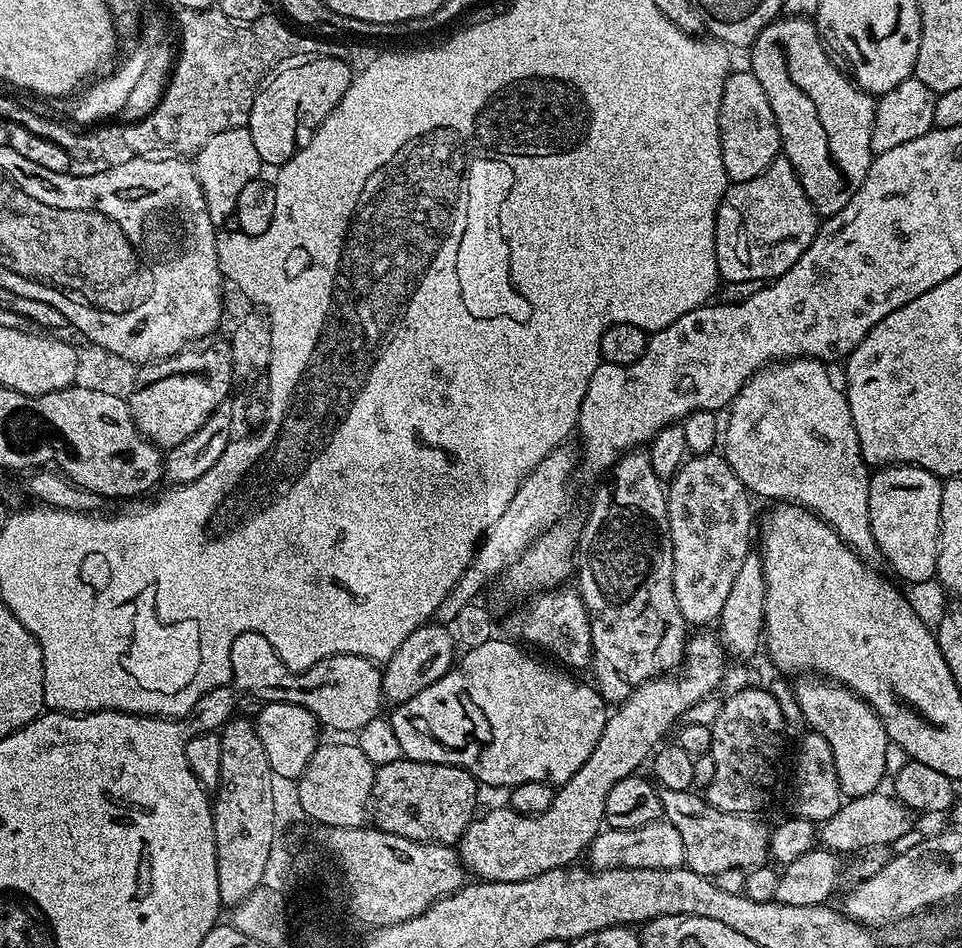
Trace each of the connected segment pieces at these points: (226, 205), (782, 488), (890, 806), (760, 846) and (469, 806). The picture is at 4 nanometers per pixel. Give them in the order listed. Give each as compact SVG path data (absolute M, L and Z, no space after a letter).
M247 127L231 128L222 134L214 134L208 147L195 153L194 167L198 182L202 186L202 194L206 198L206 210L210 210L210 218L217 226L224 226L227 220L229 223L235 217L238 194L242 194L246 182L261 175L262 161Z
M788 358L783 362L772 362L767 366L758 369L742 386L742 390L732 400L727 409L726 423L722 428L722 455L724 461L738 474L742 486L748 489L753 497L765 496L768 502L787 502L789 504L798 504L801 508L807 508L815 516L826 521L836 533L842 537L865 561L872 562L877 559L878 549L874 542L874 534L870 530L870 518L868 517L868 478L870 475L869 465L865 464L862 458L862 450L858 442L858 434L854 430L854 418L850 414L848 397L838 385L832 381L832 376L828 373L829 365L822 360L813 360L811 358Z
M877 790L865 796L854 796L845 799L834 818L823 821L818 828L818 840L827 851L837 854L844 852L863 853L865 850L891 846L896 839L901 838L914 828L913 813L905 808L895 795L883 796L883 791Z
M660 788L663 819L682 834L684 864L703 876L715 877L722 870L742 868L751 870L767 865L770 860L770 828L752 820L751 815L718 810L703 795L689 790Z
M403 758L381 763L376 769L374 789L375 827L423 844L455 845L477 815L476 788L476 777L453 764L427 764Z

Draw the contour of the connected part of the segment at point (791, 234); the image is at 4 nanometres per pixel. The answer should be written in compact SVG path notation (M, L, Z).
M783 154L776 156L758 178L750 178L741 184L729 183L720 199L720 205L716 211L716 261L720 271L720 280L733 280L736 284L748 284L751 280L756 282L771 282L777 280L814 242L816 229L822 223L821 217L816 215L810 198L806 196L806 190L796 177L796 171L791 162Z

